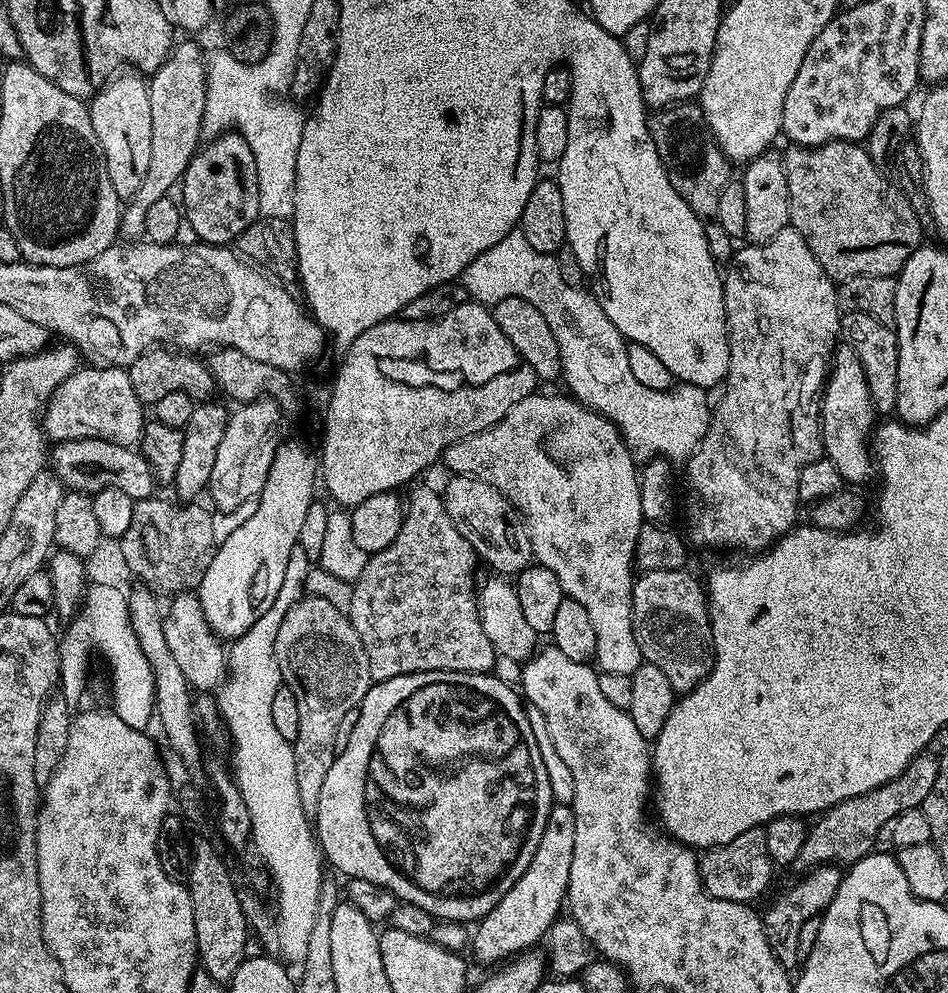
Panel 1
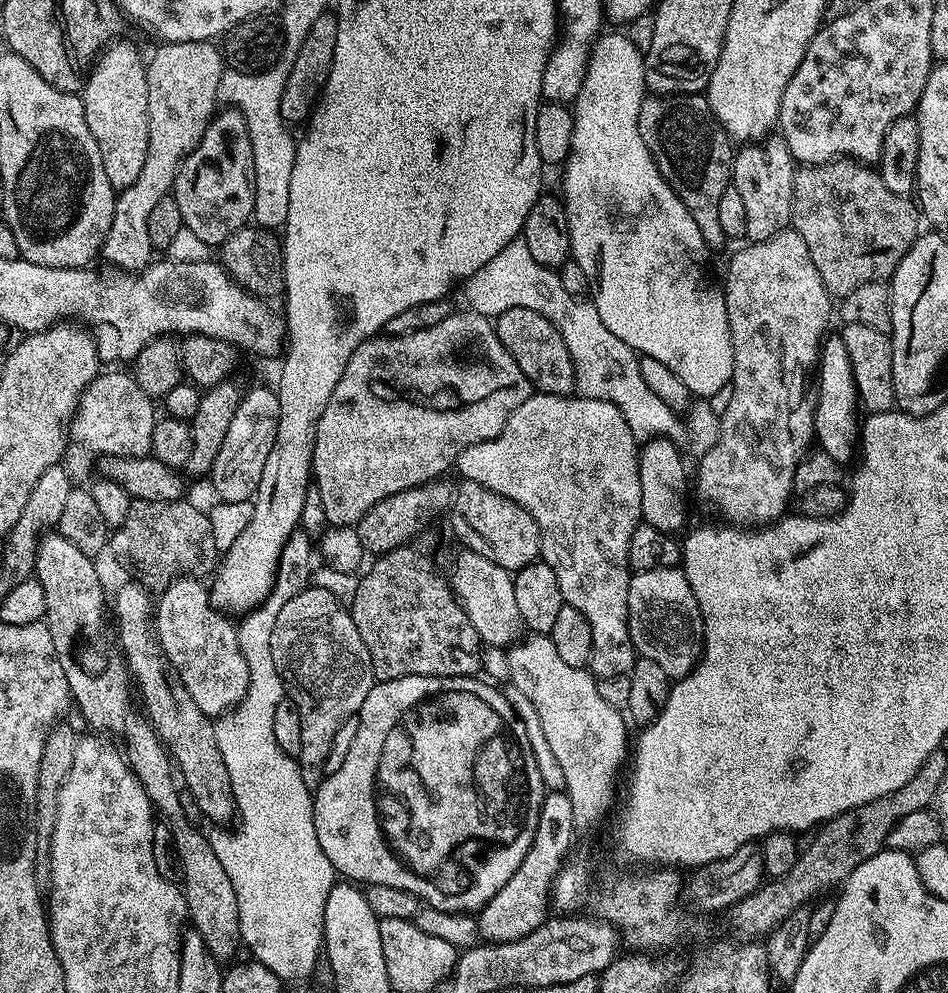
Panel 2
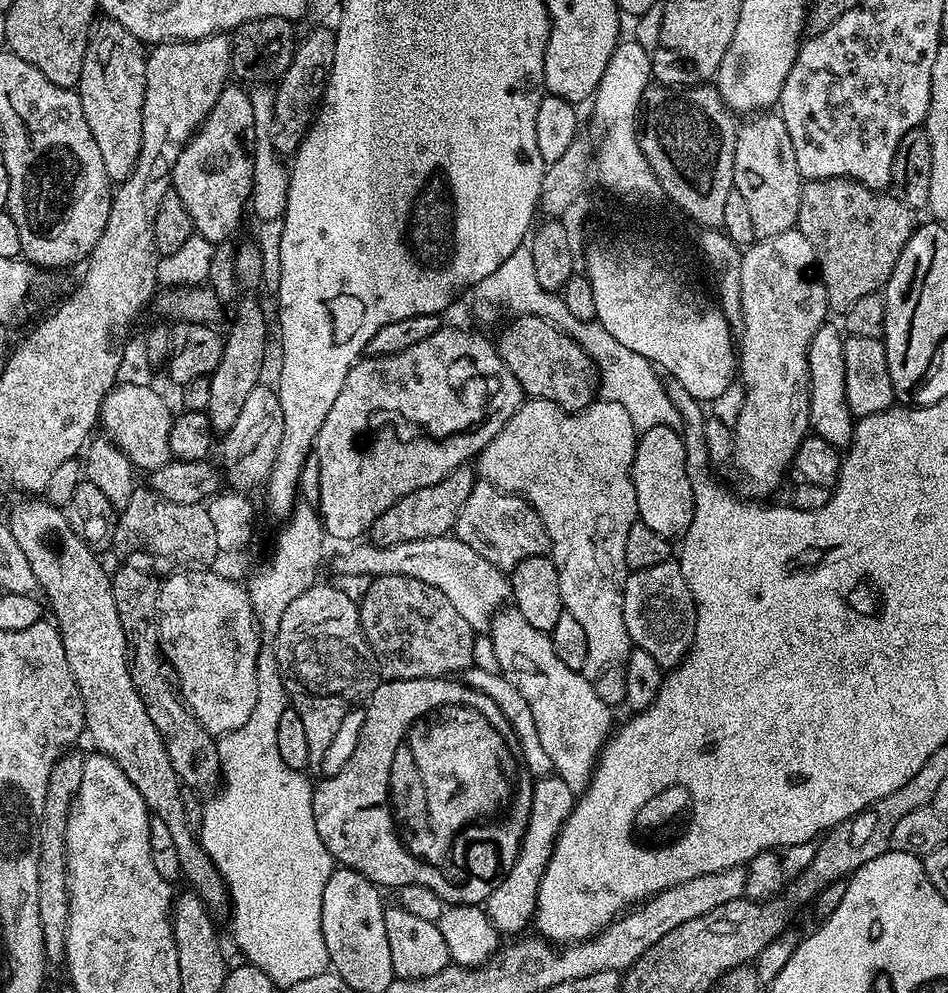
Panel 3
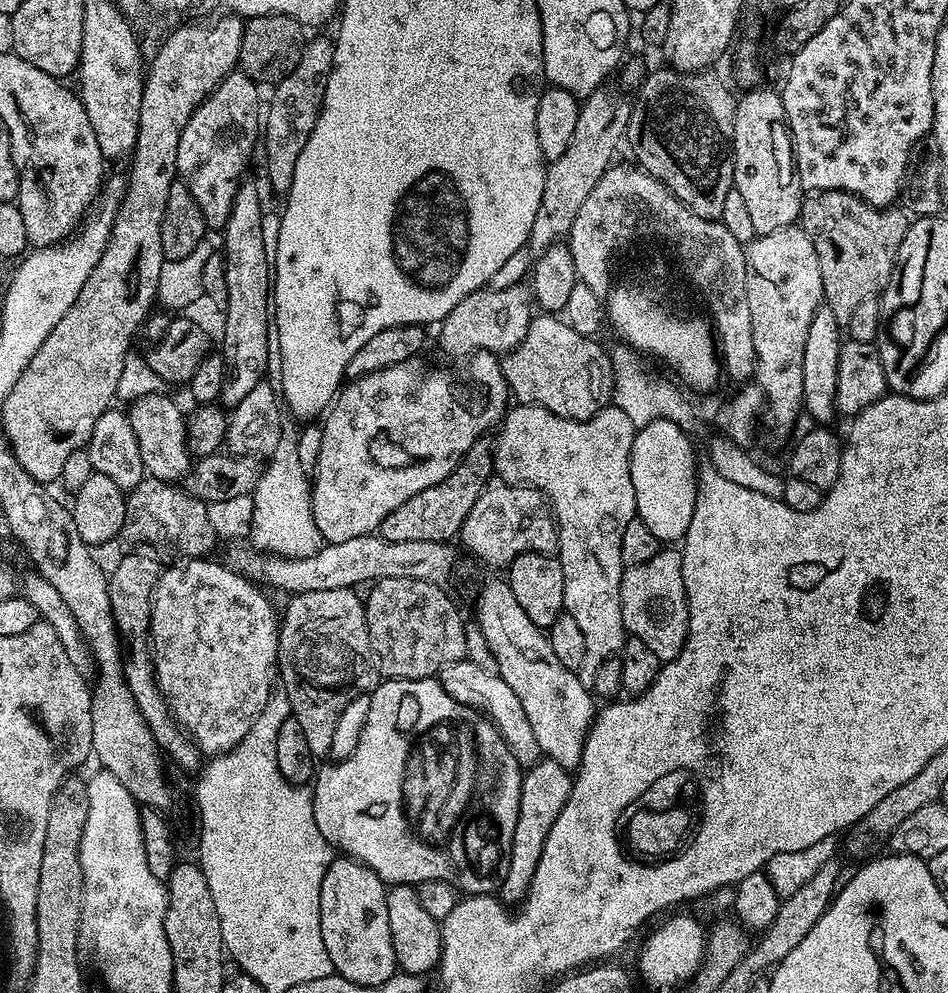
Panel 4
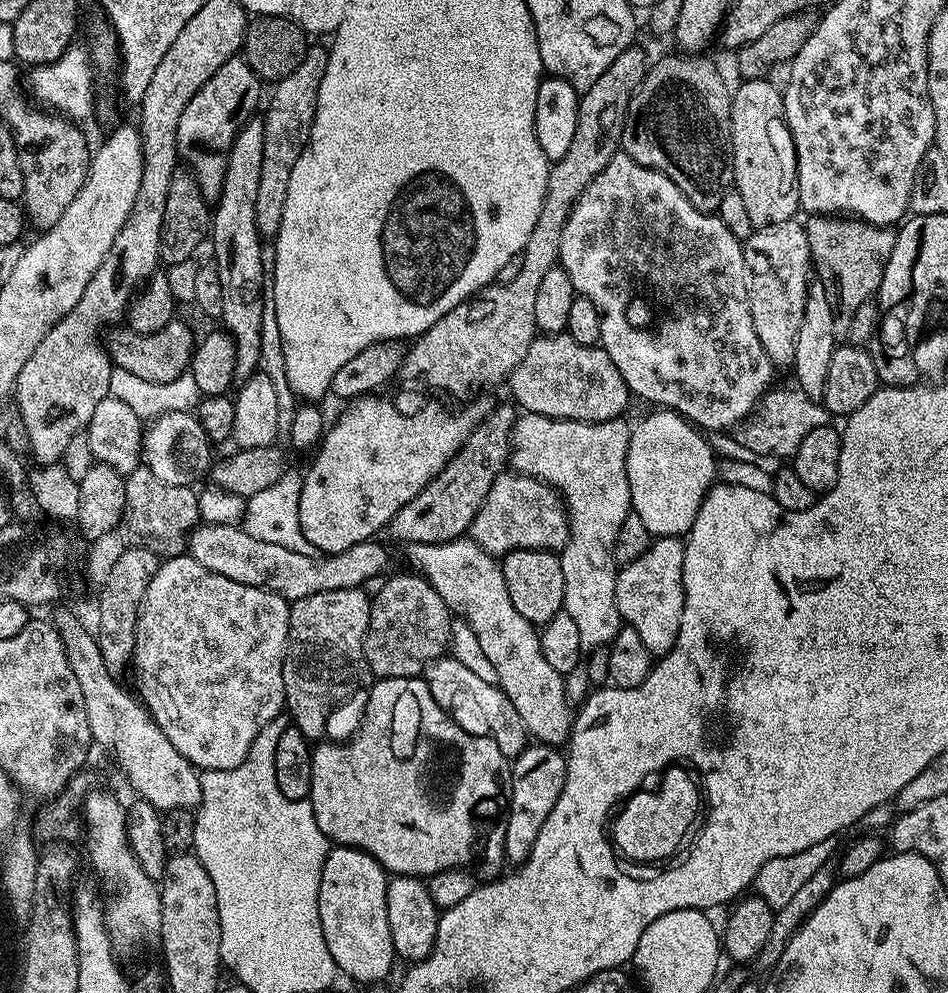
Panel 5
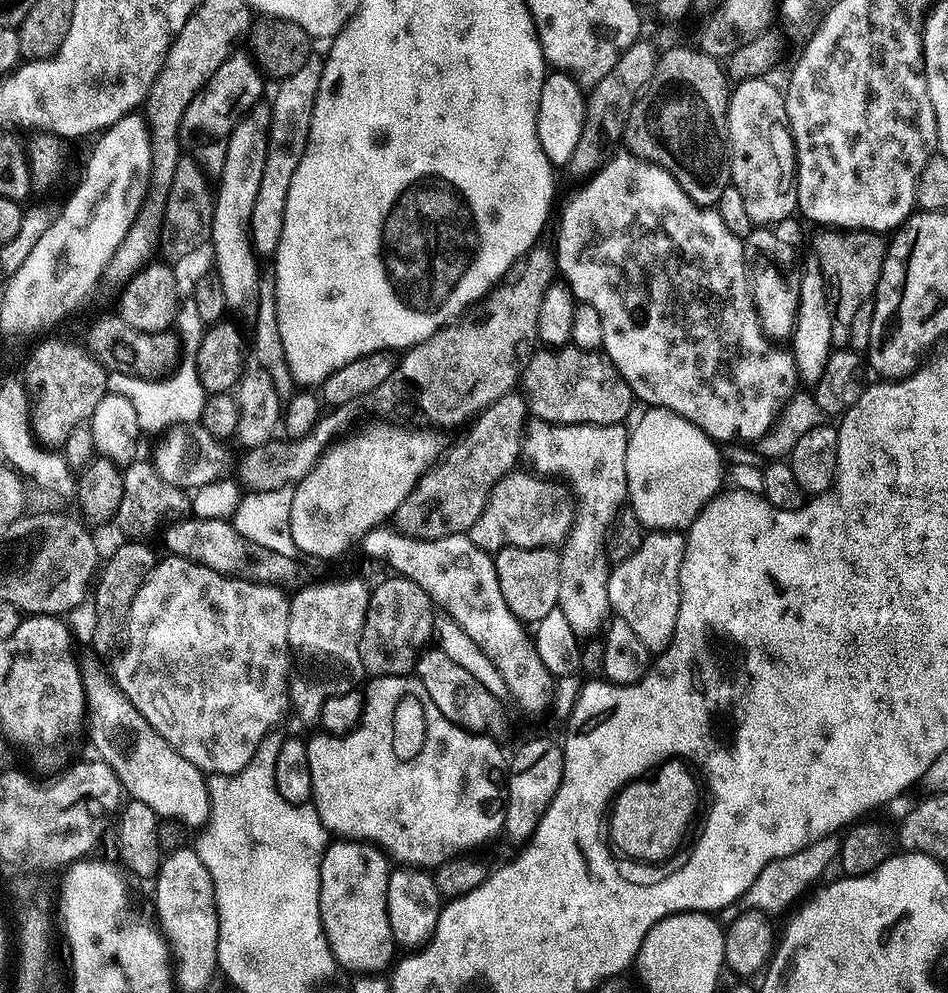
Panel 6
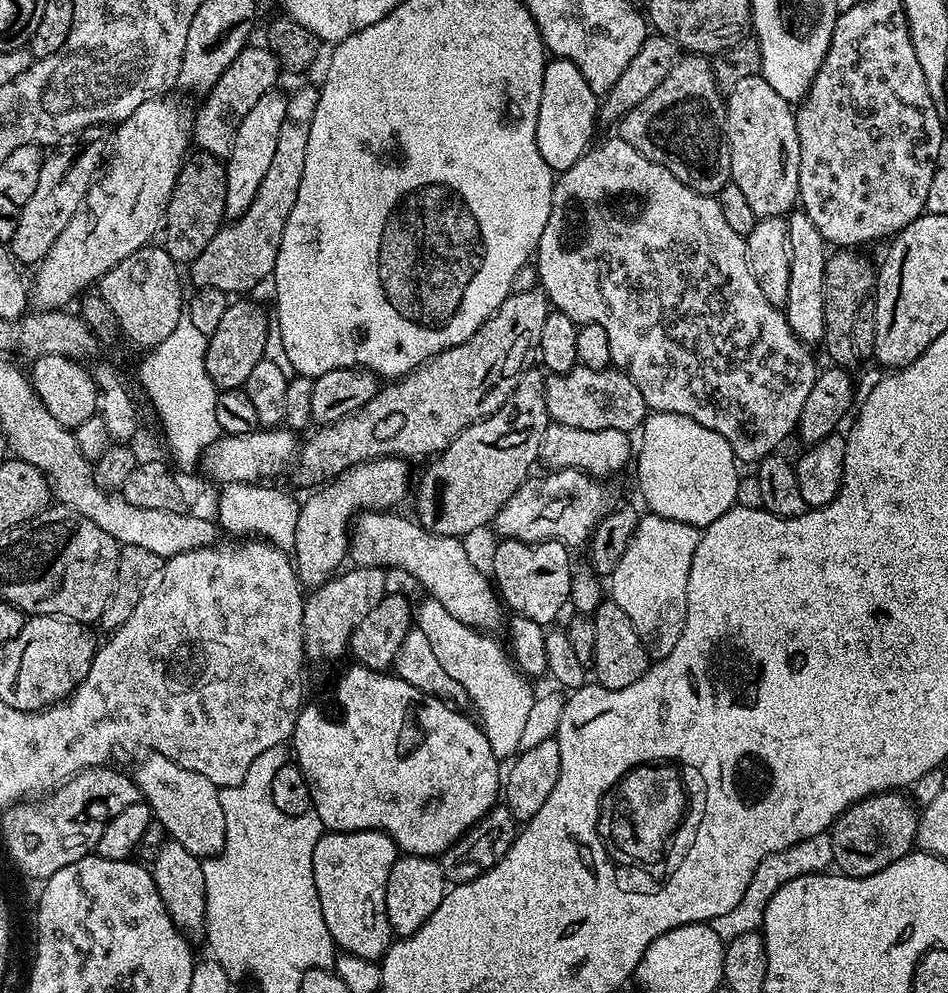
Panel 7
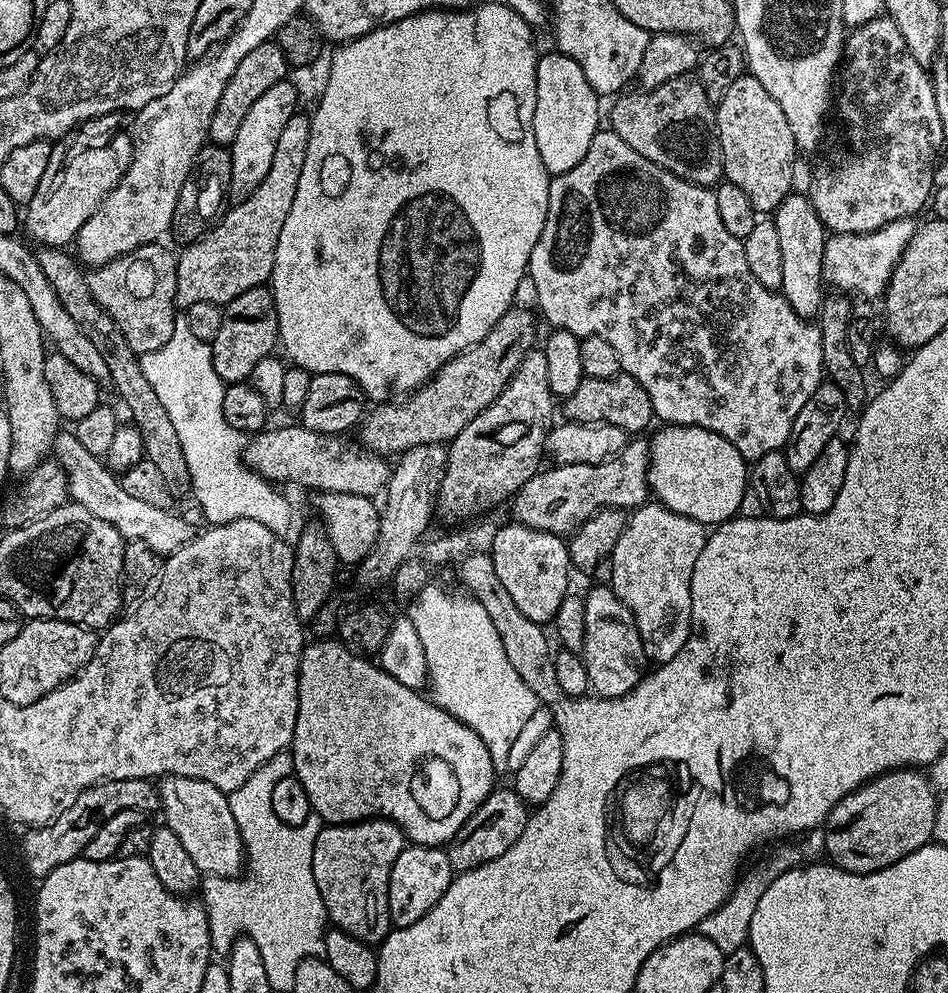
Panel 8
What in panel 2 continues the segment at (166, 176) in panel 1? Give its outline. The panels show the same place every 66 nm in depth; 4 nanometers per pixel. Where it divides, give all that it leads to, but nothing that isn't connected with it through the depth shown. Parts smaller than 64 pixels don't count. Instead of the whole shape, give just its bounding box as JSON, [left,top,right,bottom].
[102,41,226,270]

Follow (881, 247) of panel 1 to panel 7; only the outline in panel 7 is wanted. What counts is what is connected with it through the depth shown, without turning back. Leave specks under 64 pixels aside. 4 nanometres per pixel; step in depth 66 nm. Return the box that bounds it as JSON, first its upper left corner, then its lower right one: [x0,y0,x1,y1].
[822,250,874,370]

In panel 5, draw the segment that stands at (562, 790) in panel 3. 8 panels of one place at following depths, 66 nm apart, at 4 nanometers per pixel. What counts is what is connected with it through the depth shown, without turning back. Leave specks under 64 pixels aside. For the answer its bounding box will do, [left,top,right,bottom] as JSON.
[504,742,568,866]

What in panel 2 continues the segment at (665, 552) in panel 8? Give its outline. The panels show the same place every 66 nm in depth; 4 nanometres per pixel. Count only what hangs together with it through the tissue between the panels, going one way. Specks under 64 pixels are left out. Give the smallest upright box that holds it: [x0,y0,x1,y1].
[626,567,704,681]

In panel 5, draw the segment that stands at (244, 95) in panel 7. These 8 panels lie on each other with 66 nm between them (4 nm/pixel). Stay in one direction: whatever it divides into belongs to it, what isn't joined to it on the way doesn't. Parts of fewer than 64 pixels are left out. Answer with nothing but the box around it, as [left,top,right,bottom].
[176,55,260,202]

